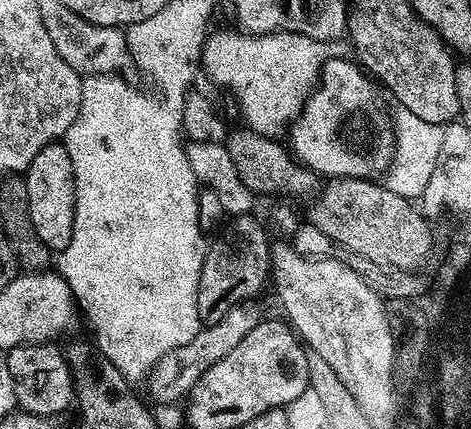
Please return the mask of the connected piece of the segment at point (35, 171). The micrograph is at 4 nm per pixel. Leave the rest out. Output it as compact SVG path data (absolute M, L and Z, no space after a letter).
M49 144L41 149L25 172L29 195L29 218L33 231L50 251L69 247L75 222L75 176L66 144Z

